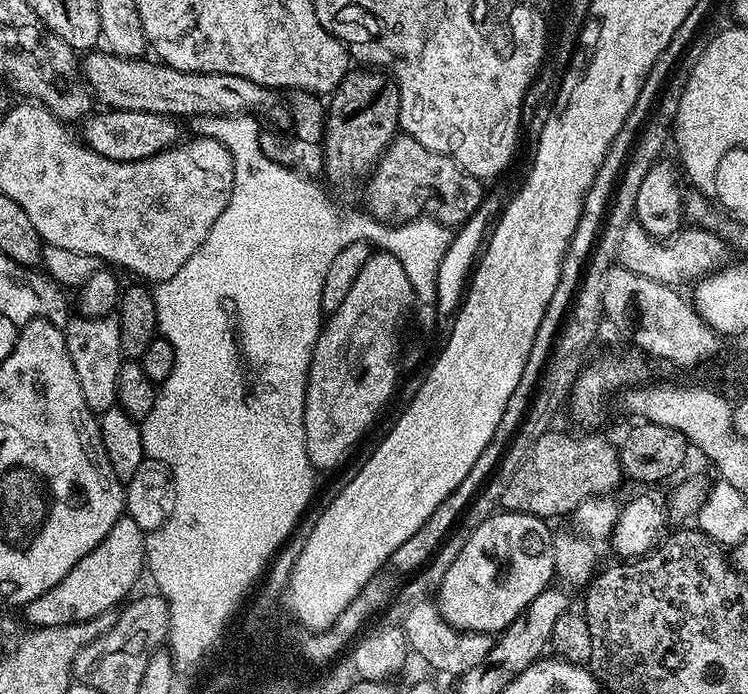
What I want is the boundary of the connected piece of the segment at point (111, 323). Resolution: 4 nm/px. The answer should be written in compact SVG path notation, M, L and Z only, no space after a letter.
M81 315L69 319L63 330L66 350L70 354L70 362L74 362L74 374L78 374L78 386L82 386L82 398L86 398L86 406L90 406L90 410L97 414L117 407L118 374L122 363L119 315Z

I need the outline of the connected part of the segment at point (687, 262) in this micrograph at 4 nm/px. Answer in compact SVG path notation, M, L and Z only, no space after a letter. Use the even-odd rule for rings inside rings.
M628 224L626 230L622 230L622 239L618 242L616 259L619 267L634 274L642 274L642 278L654 278L654 282L685 286L684 284L691 285L711 272L717 272L729 263L730 248L723 236L712 230L706 232L702 226L688 227L662 241L651 236L641 224Z

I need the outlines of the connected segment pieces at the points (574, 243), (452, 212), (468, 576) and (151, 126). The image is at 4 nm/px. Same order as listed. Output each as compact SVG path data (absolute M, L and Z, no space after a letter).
M656 65L652 68L652 75L648 76L644 83L638 103L635 104L634 110L628 116L622 130L615 136L607 158L603 160L590 190L584 196L583 214L579 218L579 224L572 236L571 246L569 246L568 253L560 267L560 277L558 286L554 290L554 298L550 298L550 306L546 306L546 314L542 314L542 326L538 326L538 334L534 334L534 346L530 346L530 358L526 358L522 378L518 378L518 386L514 386L514 394L510 394L510 402L506 402L506 410L502 414L501 420L498 421L498 427L494 430L494 438L490 438L490 442L486 442L486 450L482 450L482 454L478 454L474 466L470 466L470 474L466 474L466 478L462 478L462 482L458 482L458 486L454 486L454 490L450 490L450 494L446 494L444 501L438 505L438 510L434 510L434 514L430 514L430 518L426 518L426 522L422 522L422 526L418 526L418 530L414 530L414 534L410 534L410 538L406 538L406 542L402 542L402 546L398 546L398 550L394 550L390 561L390 568L393 568L394 571L412 574L428 564L449 533L456 528L454 527L456 520L458 524L468 505L476 499L480 489L484 487L486 481L496 471L496 465L504 457L504 450L511 444L512 437L516 435L516 429L519 428L520 422L528 410L528 405L532 402L536 386L540 383L540 375L544 372L544 365L548 362L548 355L552 353L560 329L569 315L574 293L581 283L582 273L585 271L588 257L595 247L607 215L607 209L623 173L623 167L631 155L638 129L641 129L649 119L663 89L661 80L667 74L664 66Z
M403 134L396 136L374 165L367 182L364 188L367 211L385 222L413 220L427 213L442 224L459 226L478 210L486 195L485 185L465 168L459 168L449 156L426 150L422 142L414 142L414 138Z
M493 512L482 526L472 528L467 533L464 545L451 563L445 577L434 592L434 603L442 618L462 632L486 632L499 634L523 614L542 594L542 590L553 583L556 575L554 554L552 553L553 529L548 529L549 521L528 512Z
M99 110L93 111L83 121L83 143L111 160L118 162L138 162L154 154L164 152L181 139L180 128L175 119L162 114L150 114L142 110Z

